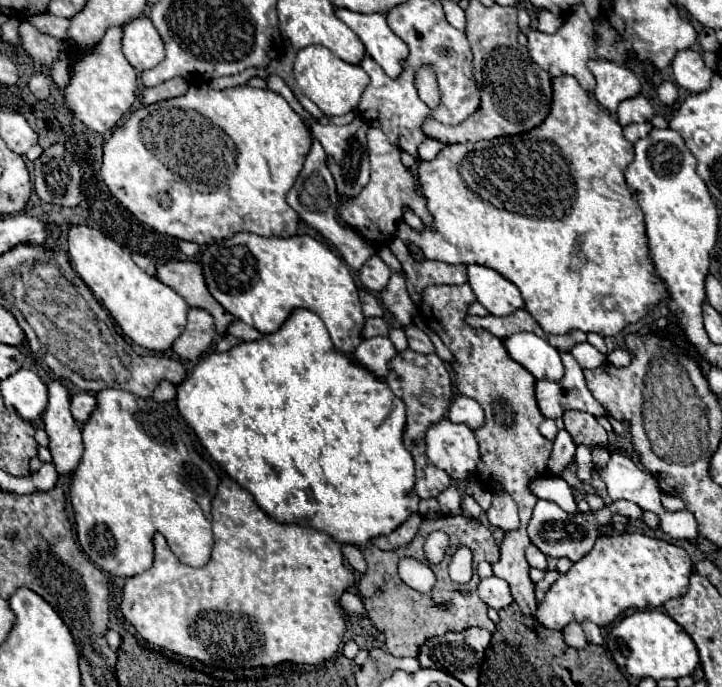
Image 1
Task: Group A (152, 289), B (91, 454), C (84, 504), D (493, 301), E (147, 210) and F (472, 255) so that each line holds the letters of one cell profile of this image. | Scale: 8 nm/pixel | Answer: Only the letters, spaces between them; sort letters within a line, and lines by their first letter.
A
B C
D
E
F

